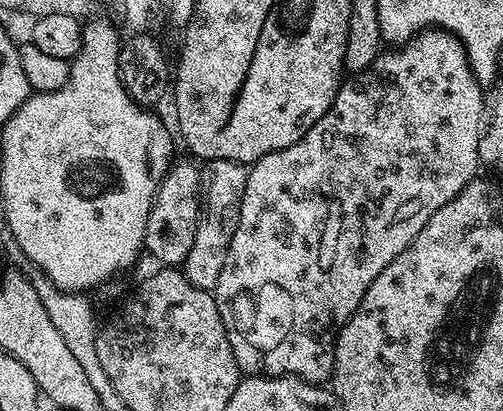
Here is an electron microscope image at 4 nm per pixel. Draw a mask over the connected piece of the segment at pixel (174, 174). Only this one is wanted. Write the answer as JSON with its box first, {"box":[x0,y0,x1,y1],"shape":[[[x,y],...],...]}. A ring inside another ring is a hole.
{"box":[145,160,200,267],"shape":[[[193,160],[171,164],[166,178],[154,196],[152,211],[148,215],[146,228],[145,252],[151,253],[162,267],[181,267],[188,259],[188,251],[192,251],[192,239],[196,239],[198,226],[198,206],[200,198],[199,166]]]}

